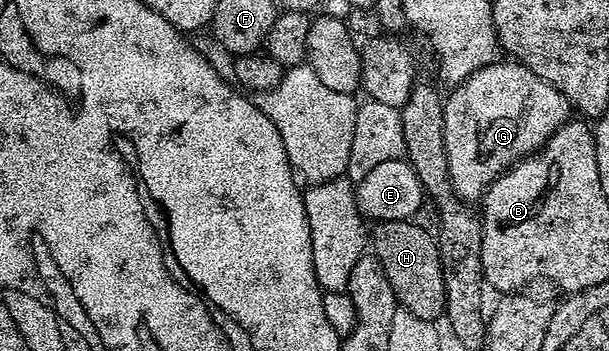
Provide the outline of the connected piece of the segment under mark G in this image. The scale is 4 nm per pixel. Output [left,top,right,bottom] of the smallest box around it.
[444,59,571,203]

